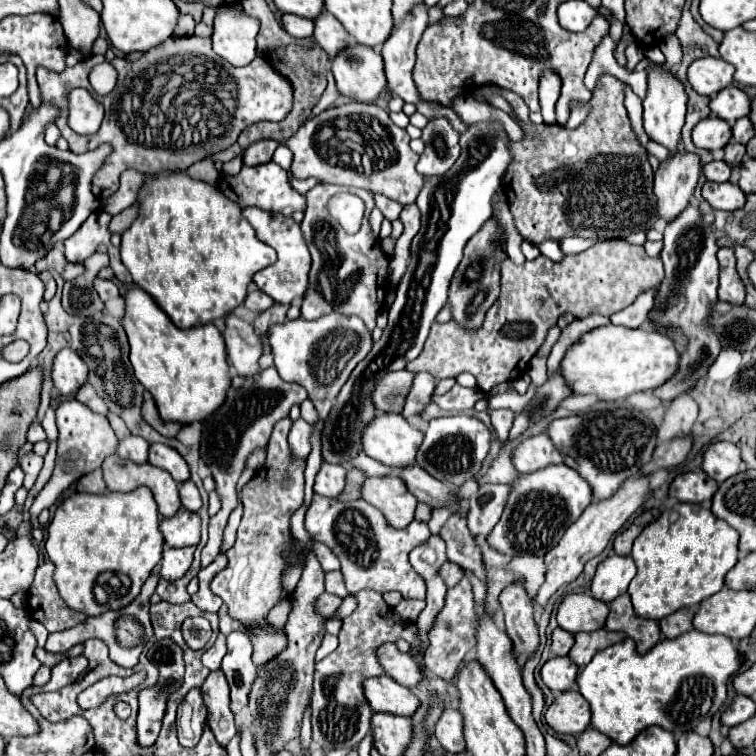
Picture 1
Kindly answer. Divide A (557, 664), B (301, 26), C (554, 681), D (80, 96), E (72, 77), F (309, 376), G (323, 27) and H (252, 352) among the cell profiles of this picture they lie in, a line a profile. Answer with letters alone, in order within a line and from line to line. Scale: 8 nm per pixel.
A C
B
D
E
F
G
H

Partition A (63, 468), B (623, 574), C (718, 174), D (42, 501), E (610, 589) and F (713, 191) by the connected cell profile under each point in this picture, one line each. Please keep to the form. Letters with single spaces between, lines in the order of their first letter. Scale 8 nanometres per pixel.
A D
B E
C
F

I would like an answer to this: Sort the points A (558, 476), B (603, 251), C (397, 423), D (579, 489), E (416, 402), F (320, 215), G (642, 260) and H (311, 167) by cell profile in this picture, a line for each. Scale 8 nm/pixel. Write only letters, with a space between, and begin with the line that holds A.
A D
B G
C
E
F
H

